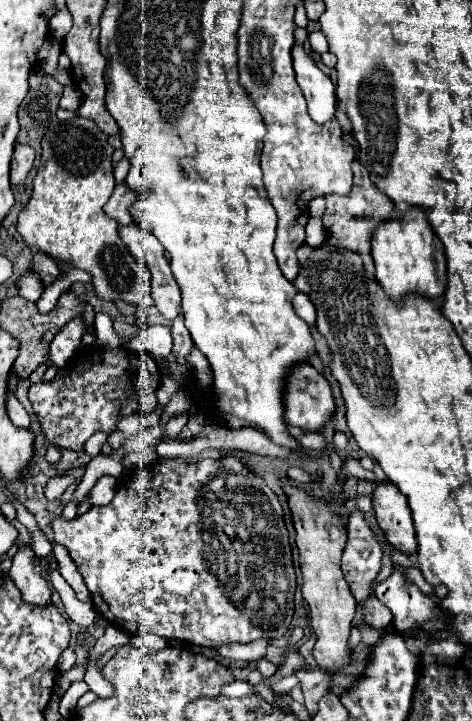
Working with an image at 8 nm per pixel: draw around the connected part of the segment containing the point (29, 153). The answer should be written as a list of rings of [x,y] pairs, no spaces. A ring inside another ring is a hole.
[[[15,144],[11,158],[11,184],[21,184],[33,168],[35,150],[27,144]]]

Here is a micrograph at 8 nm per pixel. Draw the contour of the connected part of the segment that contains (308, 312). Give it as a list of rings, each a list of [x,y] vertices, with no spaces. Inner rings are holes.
[[[297,294],[295,298],[293,298],[293,308],[295,308],[295,312],[309,324],[309,326],[313,326],[315,324],[315,306],[311,304],[311,300],[305,296],[305,294]]]

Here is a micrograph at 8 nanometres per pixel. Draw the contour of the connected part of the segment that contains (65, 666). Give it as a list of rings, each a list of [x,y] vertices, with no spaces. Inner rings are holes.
[[[68,647],[62,652],[58,660],[57,666],[59,670],[67,671],[70,670],[75,665],[75,662],[76,654],[72,648]]]

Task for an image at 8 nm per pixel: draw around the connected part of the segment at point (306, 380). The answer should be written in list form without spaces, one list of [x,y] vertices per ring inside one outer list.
[[[297,364],[291,370],[291,376],[287,376],[287,388],[283,388],[283,406],[285,406],[285,420],[293,426],[303,428],[305,432],[319,432],[323,428],[323,424],[333,418],[333,410],[335,410],[335,402],[333,402],[333,394],[331,394],[331,386],[329,382],[323,378],[323,374],[319,374],[313,366],[309,364]]]

